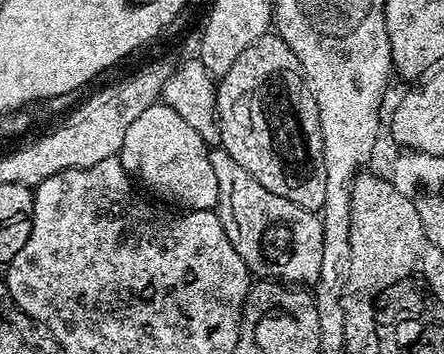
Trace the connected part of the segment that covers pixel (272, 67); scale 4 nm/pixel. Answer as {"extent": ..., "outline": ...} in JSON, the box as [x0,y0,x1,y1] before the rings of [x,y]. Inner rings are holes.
{"extent":[216,32,326,212],"outline":[[[269,32],[258,36],[258,40],[254,40],[254,44],[250,44],[250,48],[246,48],[246,52],[242,52],[242,56],[238,56],[238,60],[234,60],[234,64],[230,64],[230,72],[226,72],[218,79],[216,88],[216,122],[220,126],[219,145],[230,156],[234,156],[234,160],[238,160],[238,164],[242,164],[242,168],[246,168],[246,172],[250,172],[250,176],[254,176],[254,180],[258,180],[258,184],[262,184],[262,188],[268,189],[269,192],[274,192],[274,196],[283,196],[284,199],[290,200],[307,210],[313,212],[323,211],[324,201],[326,200],[326,160],[322,152],[322,132],[320,131],[320,121],[318,120],[318,104],[310,92],[308,81],[305,80],[303,73],[301,73],[298,56],[294,56],[294,52],[290,52],[290,48],[280,38],[279,34]]]}

